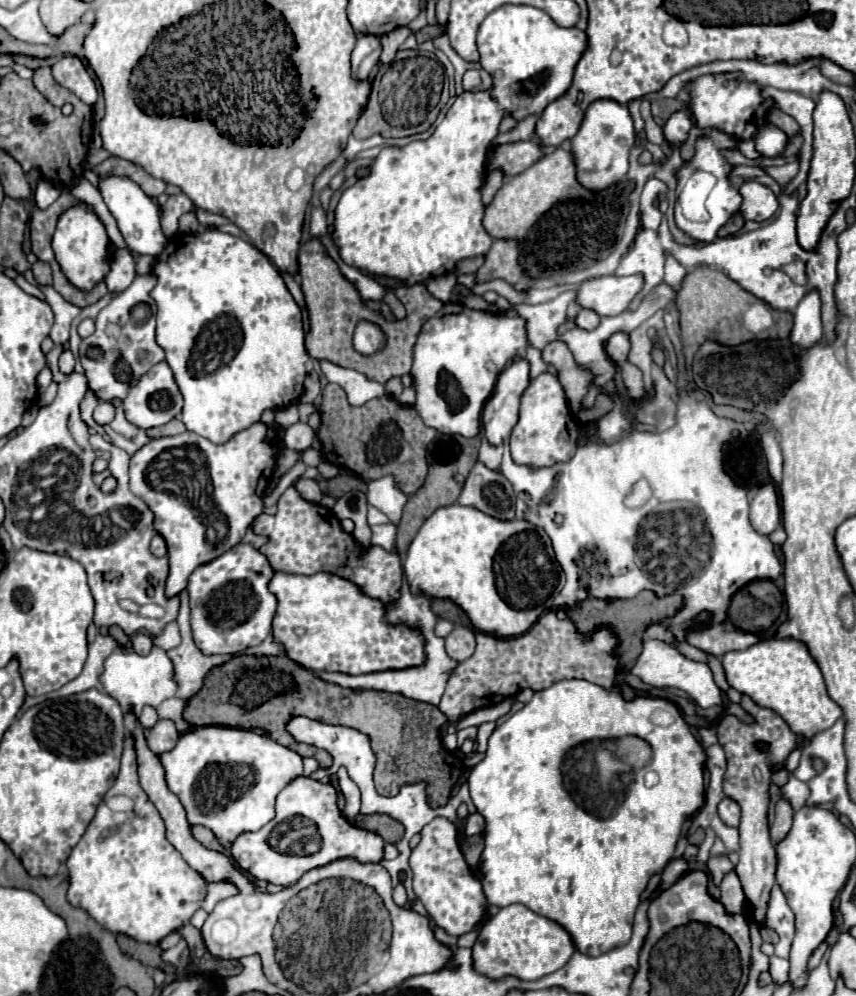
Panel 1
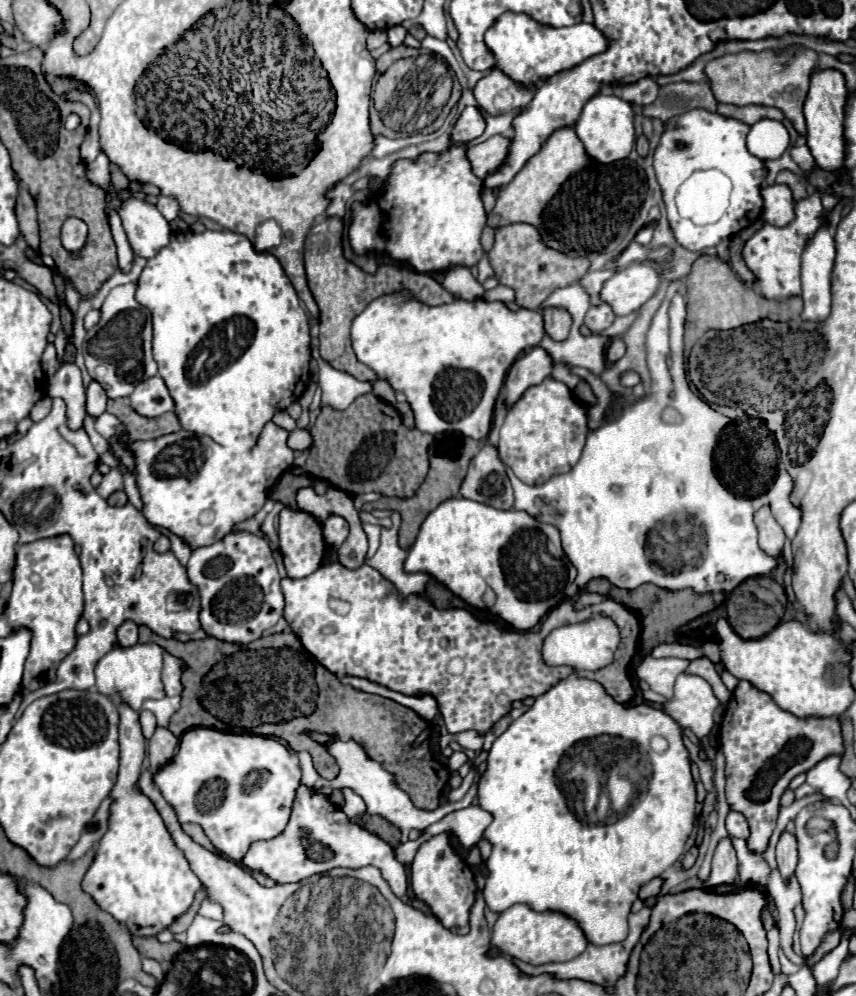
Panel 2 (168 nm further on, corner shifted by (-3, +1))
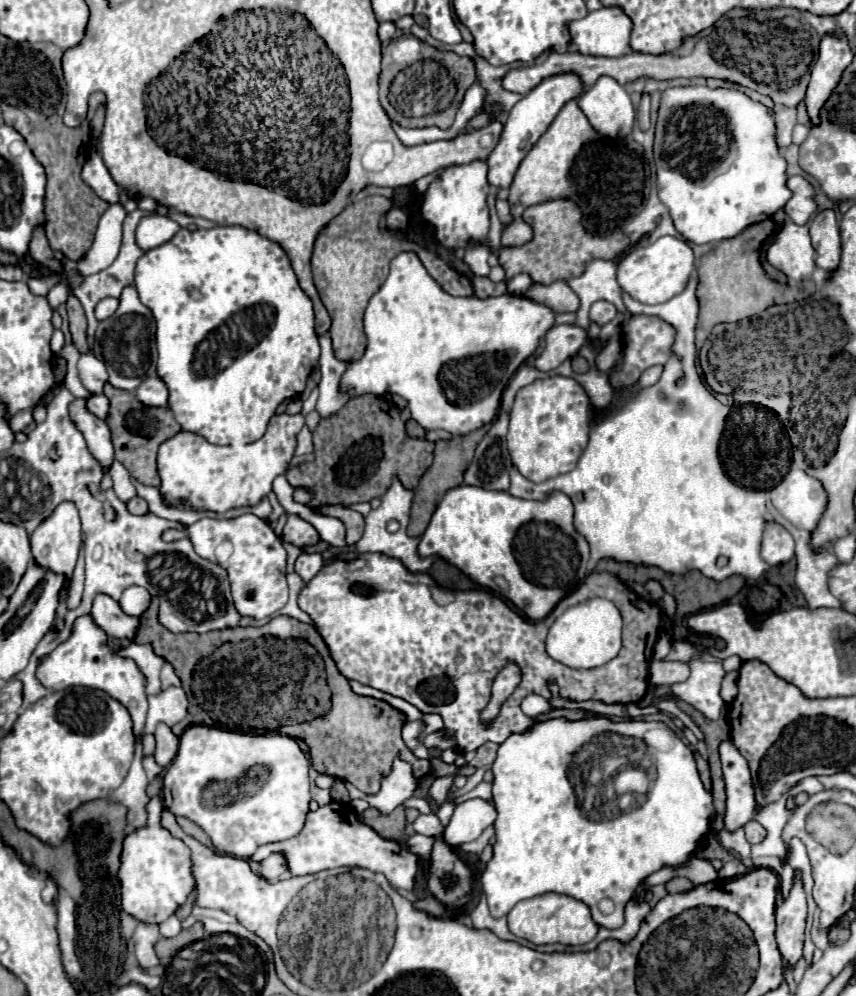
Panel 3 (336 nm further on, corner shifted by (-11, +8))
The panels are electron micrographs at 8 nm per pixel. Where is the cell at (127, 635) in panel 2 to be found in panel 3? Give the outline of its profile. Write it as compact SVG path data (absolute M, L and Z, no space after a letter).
M108 595L96 597L92 605L92 615L94 623L116 639L134 639L138 631L138 617L126 615L122 607L116 601L112 601Z

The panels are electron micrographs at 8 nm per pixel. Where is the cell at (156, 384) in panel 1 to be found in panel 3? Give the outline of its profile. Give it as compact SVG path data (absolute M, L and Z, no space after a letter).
M150 377L136 389L136 397L140 397L144 405L164 407L168 405L168 387L160 377Z

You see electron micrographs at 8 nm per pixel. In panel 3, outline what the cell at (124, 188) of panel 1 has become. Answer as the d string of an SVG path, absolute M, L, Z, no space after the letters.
M146 215L140 219L136 229L136 243L142 251L154 249L166 241L170 241L180 231L180 225L166 215Z

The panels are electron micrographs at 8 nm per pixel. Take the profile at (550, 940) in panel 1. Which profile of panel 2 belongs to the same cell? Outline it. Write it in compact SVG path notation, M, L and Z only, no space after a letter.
M514 904L508 910L504 910L498 922L494 924L492 946L524 962L546 964L546 962L564 962L576 958L580 952L584 952L588 940L578 922L562 912L552 912L552 910L536 912L526 904Z

